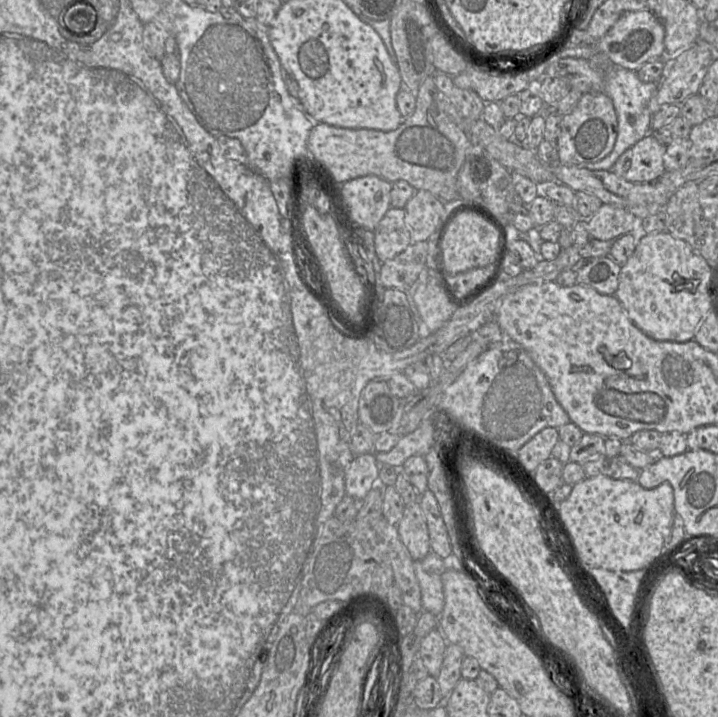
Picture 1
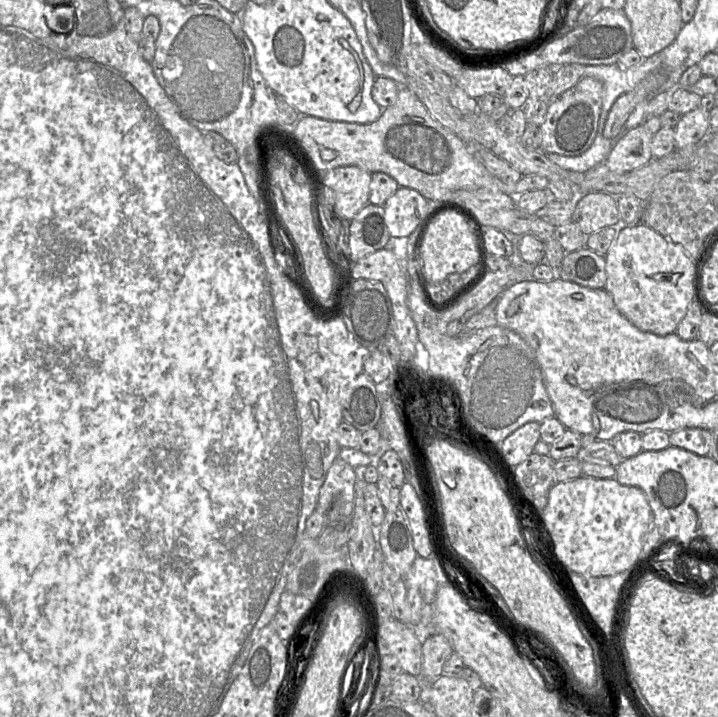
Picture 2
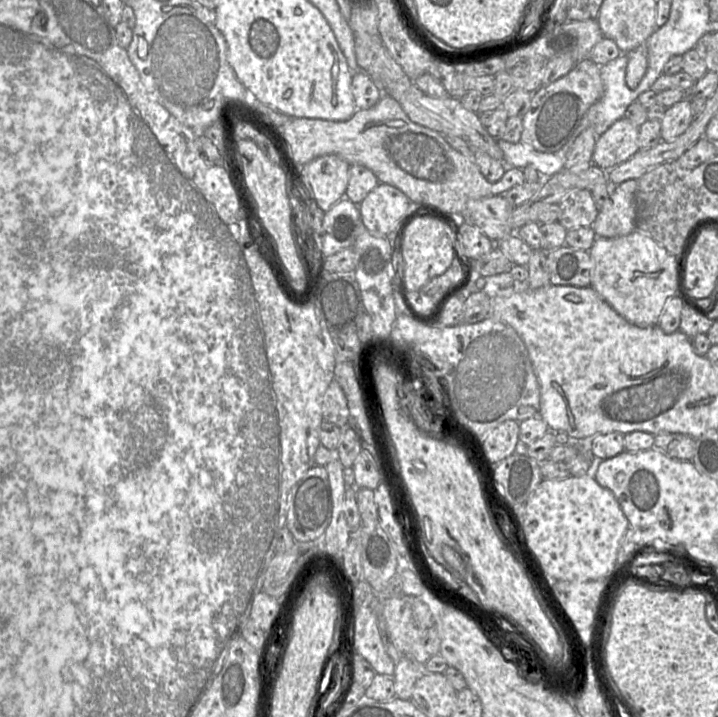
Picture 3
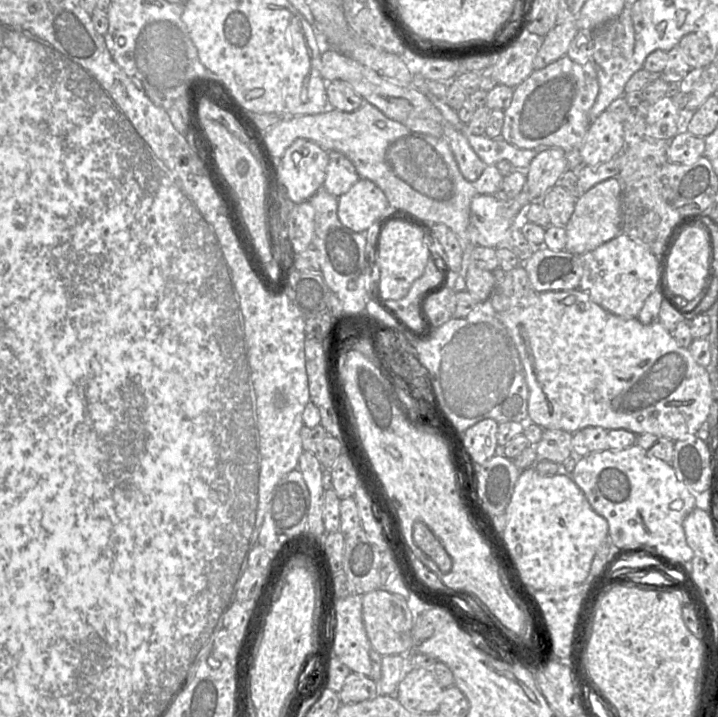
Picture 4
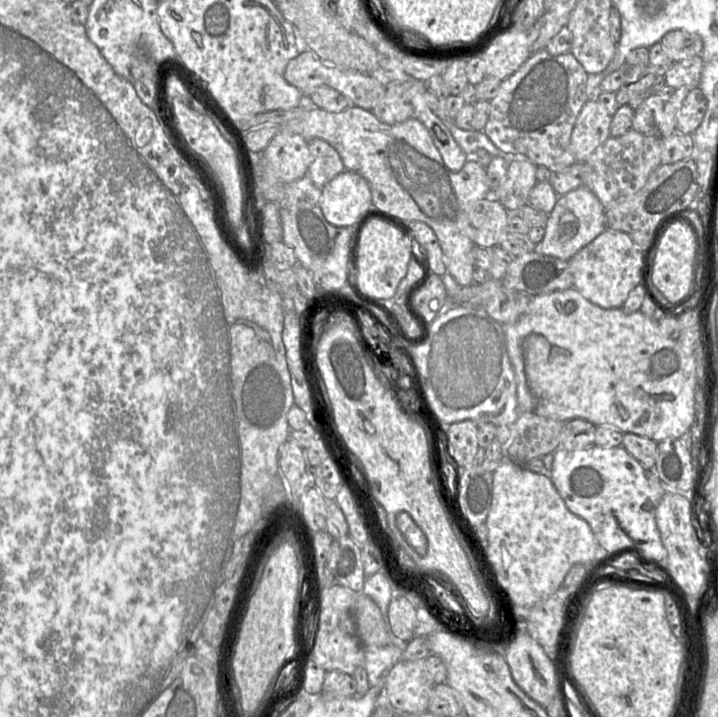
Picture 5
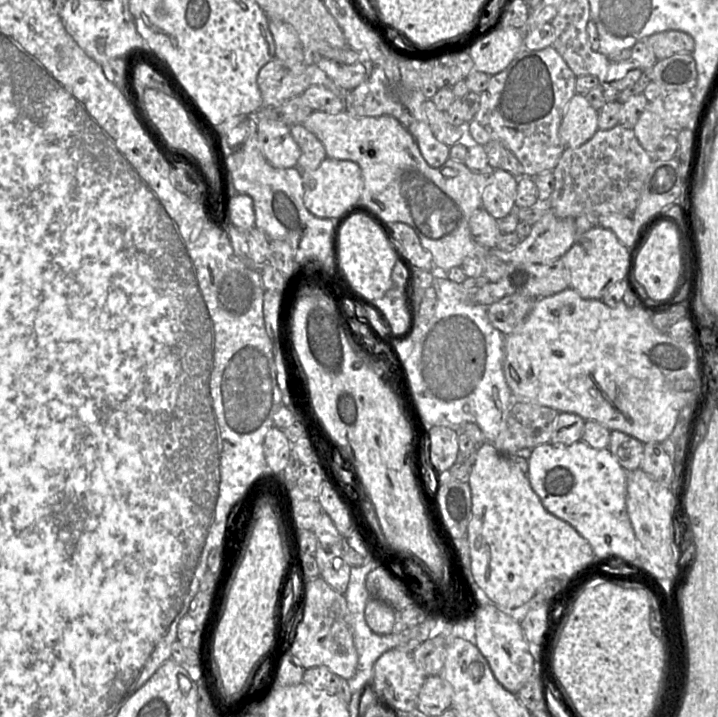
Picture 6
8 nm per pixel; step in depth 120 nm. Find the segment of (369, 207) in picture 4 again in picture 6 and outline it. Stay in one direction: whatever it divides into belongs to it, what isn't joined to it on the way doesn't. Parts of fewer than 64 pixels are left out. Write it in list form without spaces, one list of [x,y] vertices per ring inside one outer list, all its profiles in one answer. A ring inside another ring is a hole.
[[[326,158],[317,169],[302,172],[303,202],[308,211],[322,219],[342,220],[361,202],[363,179],[359,165],[353,161]]]

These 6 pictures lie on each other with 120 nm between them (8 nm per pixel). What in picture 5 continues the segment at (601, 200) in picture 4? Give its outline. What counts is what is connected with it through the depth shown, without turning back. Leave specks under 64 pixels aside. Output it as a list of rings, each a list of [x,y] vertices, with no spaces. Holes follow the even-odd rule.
[[[580,186],[558,197],[555,207],[548,214],[544,237],[534,246],[534,251],[568,261],[607,228],[603,205],[591,190]]]

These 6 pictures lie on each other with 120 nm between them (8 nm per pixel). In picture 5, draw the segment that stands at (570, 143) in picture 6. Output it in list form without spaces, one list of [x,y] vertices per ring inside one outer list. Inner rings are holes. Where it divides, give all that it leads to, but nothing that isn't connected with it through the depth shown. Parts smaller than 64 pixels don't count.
[[[588,100],[580,111],[571,134],[571,151],[577,162],[584,162],[600,145],[611,137],[612,115],[597,101]]]

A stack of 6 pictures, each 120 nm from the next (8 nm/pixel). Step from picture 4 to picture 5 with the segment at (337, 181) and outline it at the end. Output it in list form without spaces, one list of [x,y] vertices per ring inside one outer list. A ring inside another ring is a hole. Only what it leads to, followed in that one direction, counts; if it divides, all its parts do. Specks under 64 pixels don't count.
[[[315,138],[308,140],[308,146],[312,162],[306,175],[318,189],[322,189],[346,169],[336,149],[327,141]]]

